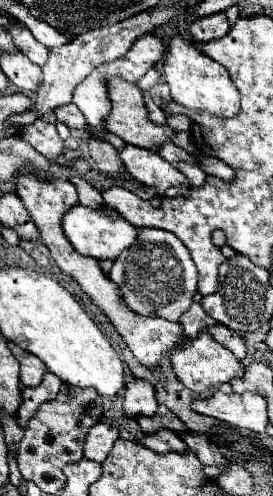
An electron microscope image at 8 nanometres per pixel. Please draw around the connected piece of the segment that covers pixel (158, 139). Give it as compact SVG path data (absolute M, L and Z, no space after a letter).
M106 78L106 88L108 88L108 98L112 102L112 110L104 120L104 126L106 126L108 132L120 136L126 144L146 148L146 150L154 150L154 152L158 150L158 146L162 142L172 140L174 130L170 126L158 126L158 124L150 122L148 110L144 106L144 96L136 88L136 84L130 84L128 80L122 80L122 78Z

